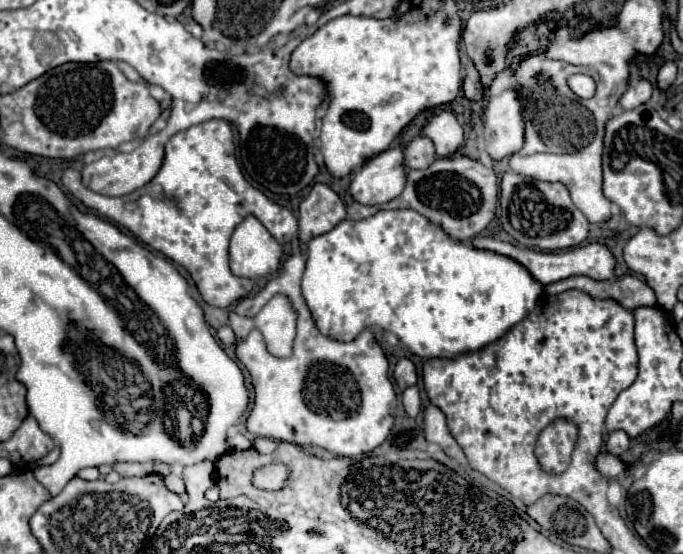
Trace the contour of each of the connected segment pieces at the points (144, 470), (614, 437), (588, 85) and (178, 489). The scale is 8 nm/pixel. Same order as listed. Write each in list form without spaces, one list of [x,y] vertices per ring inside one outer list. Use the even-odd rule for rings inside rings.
[[[117,463],[113,469],[123,475],[123,477],[133,477],[133,475],[149,475],[155,471],[151,463]]]
[[[613,431],[613,433],[609,433],[609,437],[605,441],[605,449],[609,453],[619,457],[623,451],[627,451],[627,447],[629,447],[629,437],[627,437],[625,431]]]
[[[571,75],[569,77],[569,87],[581,99],[589,99],[589,97],[595,95],[595,81],[589,75]]]
[[[169,473],[167,477],[163,477],[165,481],[165,487],[171,491],[171,493],[177,493],[177,495],[183,495],[183,481],[177,473]]]

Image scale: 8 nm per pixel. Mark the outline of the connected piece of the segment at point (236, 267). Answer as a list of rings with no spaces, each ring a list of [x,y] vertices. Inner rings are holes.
[[[247,217],[237,225],[229,243],[229,269],[237,277],[265,277],[279,269],[283,247],[257,221]]]

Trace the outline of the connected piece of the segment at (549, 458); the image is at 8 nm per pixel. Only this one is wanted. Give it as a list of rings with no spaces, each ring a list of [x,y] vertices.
[[[559,417],[557,421],[549,423],[537,437],[535,457],[545,473],[561,475],[571,461],[571,453],[575,449],[579,437],[577,425],[573,421]]]

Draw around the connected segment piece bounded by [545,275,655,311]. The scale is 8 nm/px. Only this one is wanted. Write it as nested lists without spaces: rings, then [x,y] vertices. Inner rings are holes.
[[[621,275],[609,281],[593,281],[591,277],[569,277],[569,279],[547,285],[545,293],[559,295],[567,289],[581,289],[589,293],[591,297],[599,297],[599,299],[615,299],[629,311],[643,305],[647,307],[655,305],[653,289],[635,275]]]

